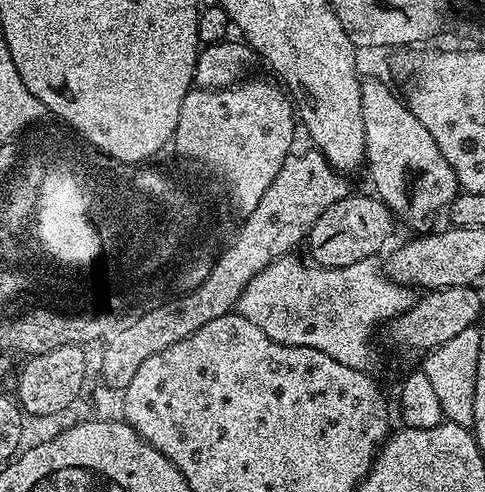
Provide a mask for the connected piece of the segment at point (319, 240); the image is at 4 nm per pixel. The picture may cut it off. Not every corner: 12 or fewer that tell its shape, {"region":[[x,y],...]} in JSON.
{"region":[[375,195],[342,197],[308,232],[313,265],[371,260],[392,232]]}

